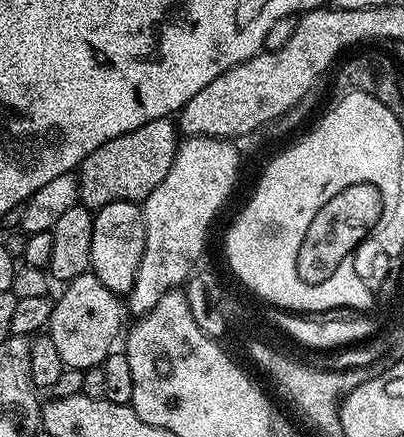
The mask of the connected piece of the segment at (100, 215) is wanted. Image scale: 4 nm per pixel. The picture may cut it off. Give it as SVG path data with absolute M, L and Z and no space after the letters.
M113 200L94 212L93 253L90 274L96 275L105 289L114 295L126 297L137 281L137 265L141 265L141 253L145 253L145 217L139 203Z

